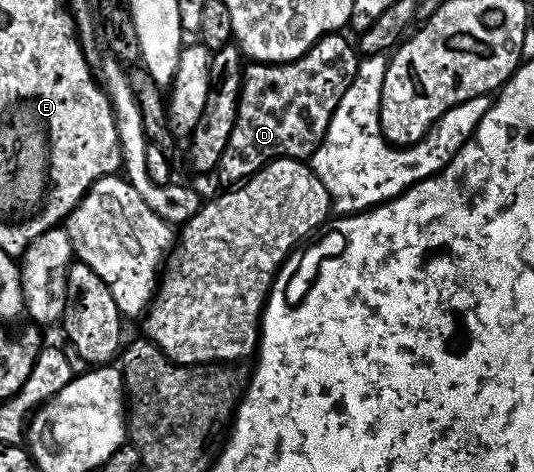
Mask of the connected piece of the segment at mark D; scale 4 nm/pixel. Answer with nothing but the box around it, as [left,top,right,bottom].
[219,35,359,186]

